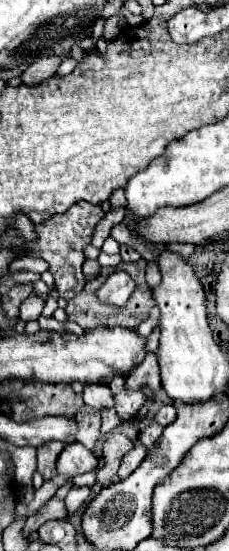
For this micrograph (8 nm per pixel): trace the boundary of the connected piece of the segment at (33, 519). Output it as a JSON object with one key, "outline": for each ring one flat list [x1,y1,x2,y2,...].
{"outline":[[53,497,51,501,47,501,35,515,31,515,23,527,23,535,29,535,31,531,39,529,45,521,51,521,51,519,65,519,67,517,67,507,61,499]]}

